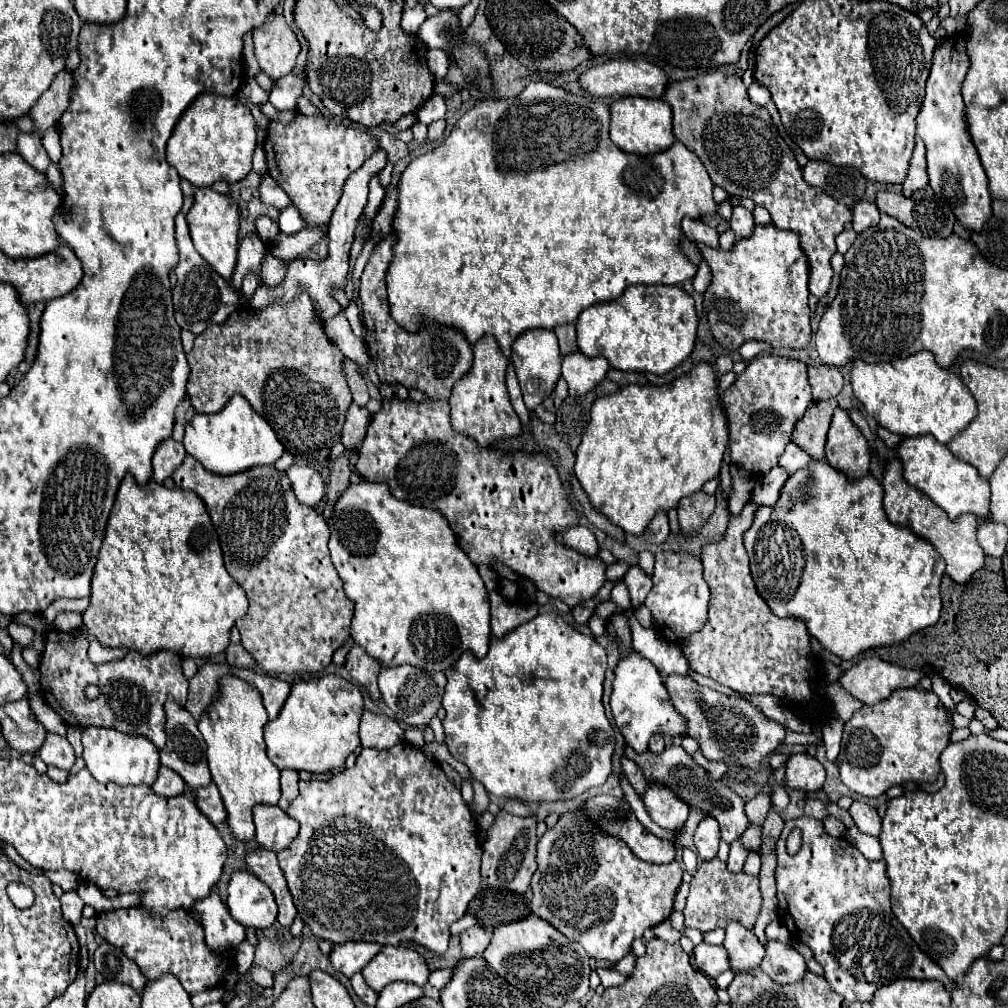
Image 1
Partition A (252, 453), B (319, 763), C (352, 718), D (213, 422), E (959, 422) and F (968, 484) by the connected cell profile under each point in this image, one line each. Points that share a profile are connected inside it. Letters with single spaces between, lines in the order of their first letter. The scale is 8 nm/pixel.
A D
B C
E
F

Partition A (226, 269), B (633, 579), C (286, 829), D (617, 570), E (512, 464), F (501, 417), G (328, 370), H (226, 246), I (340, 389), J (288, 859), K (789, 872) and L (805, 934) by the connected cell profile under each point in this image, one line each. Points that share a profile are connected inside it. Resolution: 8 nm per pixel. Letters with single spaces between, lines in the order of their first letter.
A H
B
C
D
E
F
G I
J
K L

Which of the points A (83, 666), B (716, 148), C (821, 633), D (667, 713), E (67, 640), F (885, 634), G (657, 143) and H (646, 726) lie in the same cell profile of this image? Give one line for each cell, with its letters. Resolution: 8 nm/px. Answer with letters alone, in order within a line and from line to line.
A E
B
C F
D H
G

